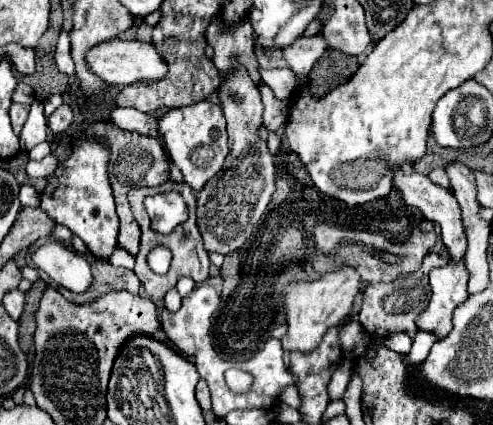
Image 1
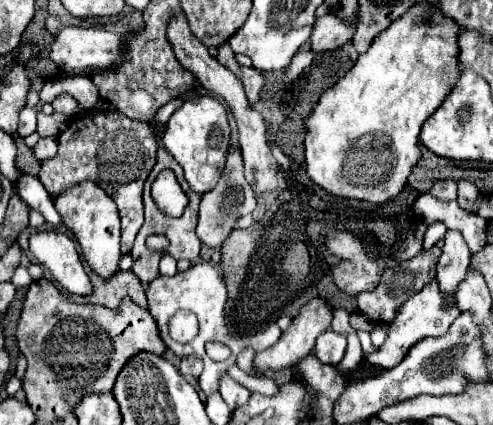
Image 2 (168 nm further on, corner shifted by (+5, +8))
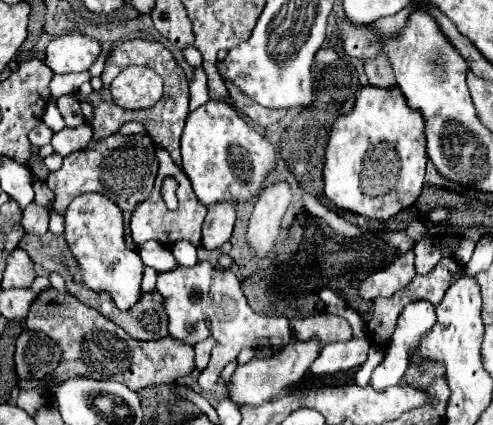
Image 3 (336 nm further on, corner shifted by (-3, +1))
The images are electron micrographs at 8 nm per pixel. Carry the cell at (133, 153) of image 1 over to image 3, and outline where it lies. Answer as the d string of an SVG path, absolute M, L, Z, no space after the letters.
M114 133L102 141L90 141L86 149L80 151L80 155L70 153L64 157L64 165L60 171L54 171L48 175L46 185L50 191L56 195L52 209L58 215L64 215L66 207L70 205L72 199L76 199L82 193L102 193L108 199L112 199L124 213L124 223L126 223L126 243L136 249L136 243L132 241L128 219L132 215L132 207L140 199L146 199L148 193L152 191L154 177L158 171L156 155L154 155L154 143L150 135L120 135Z

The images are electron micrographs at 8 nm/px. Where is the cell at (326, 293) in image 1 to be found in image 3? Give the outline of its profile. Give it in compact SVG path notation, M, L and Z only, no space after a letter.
M316 339L312 341L298 341L298 343L288 343L282 353L274 355L274 357L266 357L266 359L250 359L248 363L244 365L238 365L236 371L232 373L232 379L230 383L226 385L226 391L228 391L228 399L232 399L238 407L242 405L260 405L264 401L270 401L276 393L280 393L282 389L298 383L304 373L308 371L310 363L318 357L320 353L320 343Z

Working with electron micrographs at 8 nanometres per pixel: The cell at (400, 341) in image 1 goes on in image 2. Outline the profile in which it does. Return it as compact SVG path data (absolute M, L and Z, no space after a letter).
M384 322L384 324L378 324L378 326L370 332L374 346L382 346L382 344L384 344L384 340L388 338L388 328L390 328L390 324Z

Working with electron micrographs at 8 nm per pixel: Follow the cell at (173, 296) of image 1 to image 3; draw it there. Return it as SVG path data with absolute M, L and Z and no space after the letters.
M146 241L146 243L142 243L138 247L138 253L140 253L142 261L148 267L156 269L158 273L170 271L170 269L174 269L178 265L176 259L174 259L174 255L172 255L172 251L166 245L158 243L158 241Z

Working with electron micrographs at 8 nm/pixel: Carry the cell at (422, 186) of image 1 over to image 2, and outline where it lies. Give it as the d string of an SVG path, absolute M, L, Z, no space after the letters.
M448 230L444 234L444 248L438 260L438 274L436 274L442 292L456 292L468 266L470 266L470 252L460 230Z

